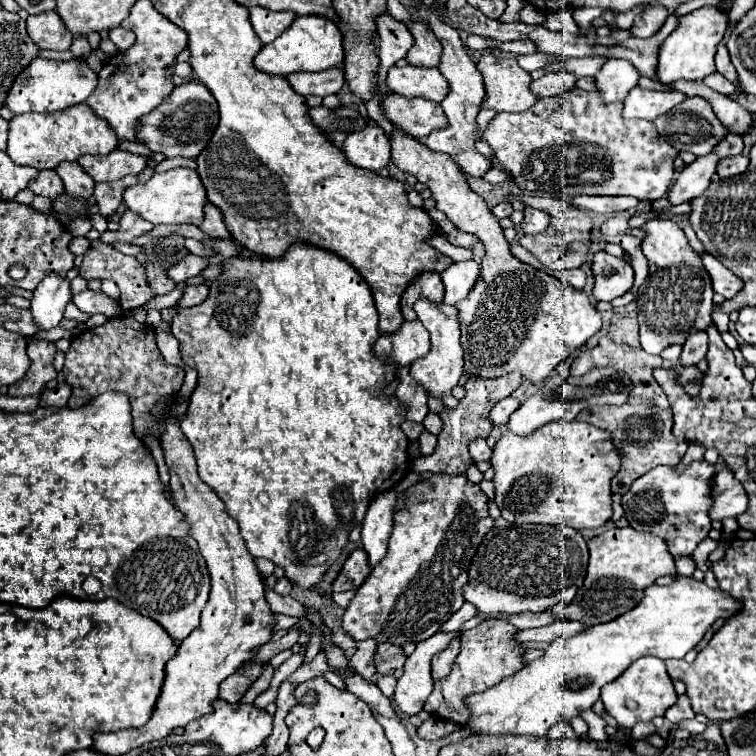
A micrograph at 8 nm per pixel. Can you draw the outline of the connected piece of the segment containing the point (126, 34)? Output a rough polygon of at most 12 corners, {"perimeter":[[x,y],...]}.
{"perimeter":[[123,27],[109,31],[109,39],[119,51],[127,51],[135,43],[135,33]]}

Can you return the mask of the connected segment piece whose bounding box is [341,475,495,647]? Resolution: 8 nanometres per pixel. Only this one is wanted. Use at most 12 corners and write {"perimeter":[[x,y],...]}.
{"perimeter":[[465,475],[405,493],[351,599],[355,641],[419,643],[465,603],[495,525]]}

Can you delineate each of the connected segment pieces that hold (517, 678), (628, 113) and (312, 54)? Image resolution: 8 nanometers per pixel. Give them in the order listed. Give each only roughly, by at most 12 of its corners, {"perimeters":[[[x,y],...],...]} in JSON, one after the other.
{"perimeters":[[[693,577],[483,693],[477,735],[545,737],[645,655],[683,659],[741,601]],[[635,87],[623,117],[655,121],[683,103],[679,91]],[[297,17],[255,57],[259,71],[287,77],[343,63],[339,27]]]}

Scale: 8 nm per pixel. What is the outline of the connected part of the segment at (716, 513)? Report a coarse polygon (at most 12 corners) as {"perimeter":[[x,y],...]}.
{"perimeter":[[723,467],[715,477],[711,519],[747,511],[749,495]]}

